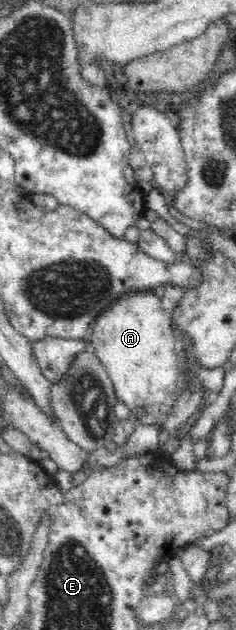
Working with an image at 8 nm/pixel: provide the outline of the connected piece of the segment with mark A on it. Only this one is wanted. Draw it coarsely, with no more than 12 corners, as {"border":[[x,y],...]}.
{"border":[[160,291],[121,296],[88,341],[118,401],[154,425],[181,368]]}

